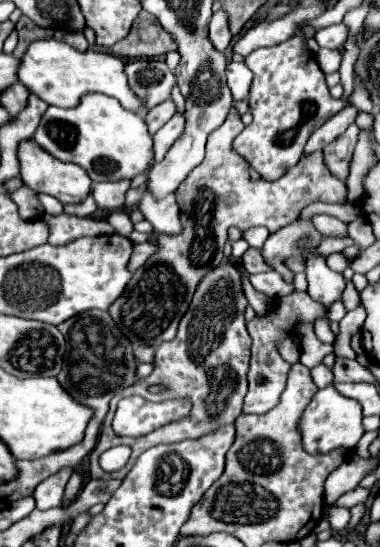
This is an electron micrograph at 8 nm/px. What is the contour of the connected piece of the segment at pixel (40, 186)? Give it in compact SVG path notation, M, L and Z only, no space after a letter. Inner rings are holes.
M22 141L18 147L18 159L20 159L20 177L22 181L34 189L36 193L46 193L56 197L62 205L72 205L72 203L82 203L90 191L92 191L92 181L86 175L86 171L74 163L64 163L54 159L52 155L44 153L40 145L34 141Z

